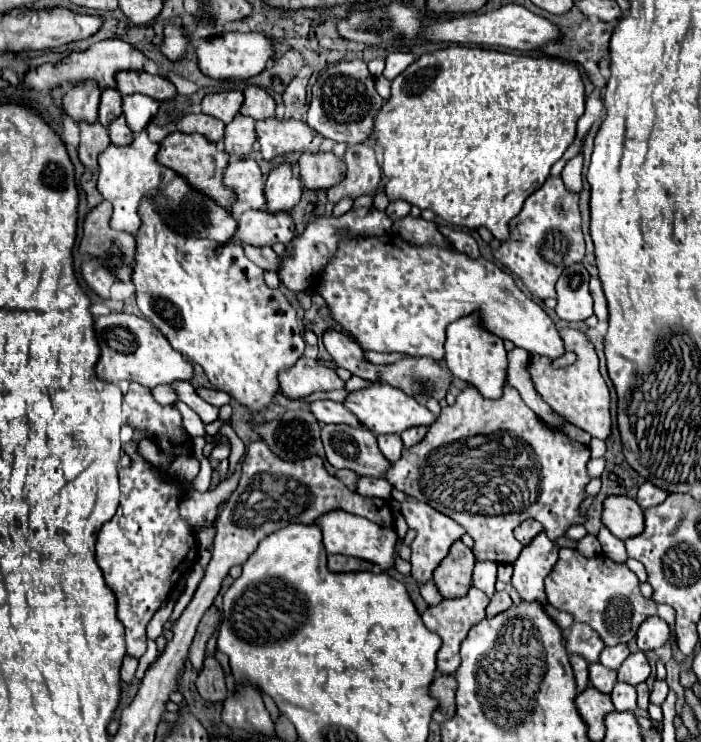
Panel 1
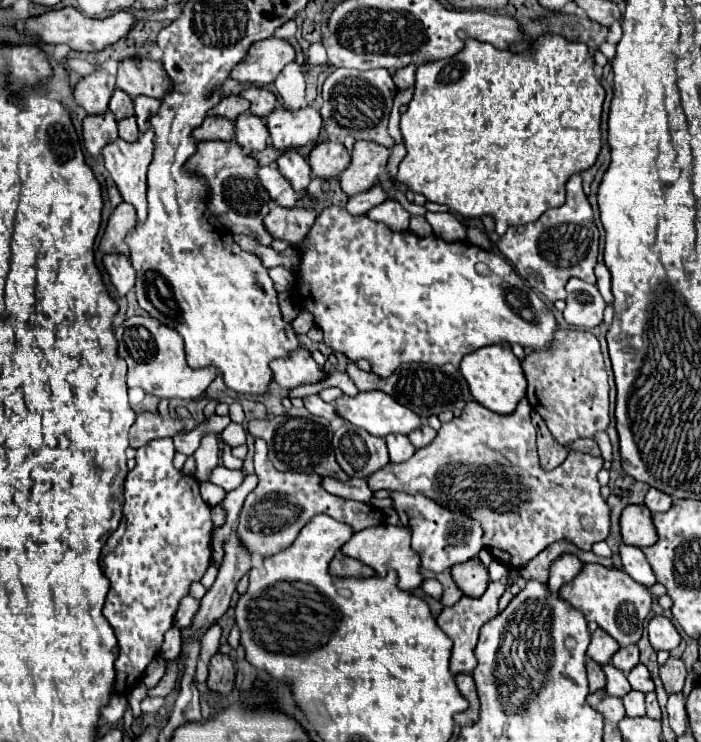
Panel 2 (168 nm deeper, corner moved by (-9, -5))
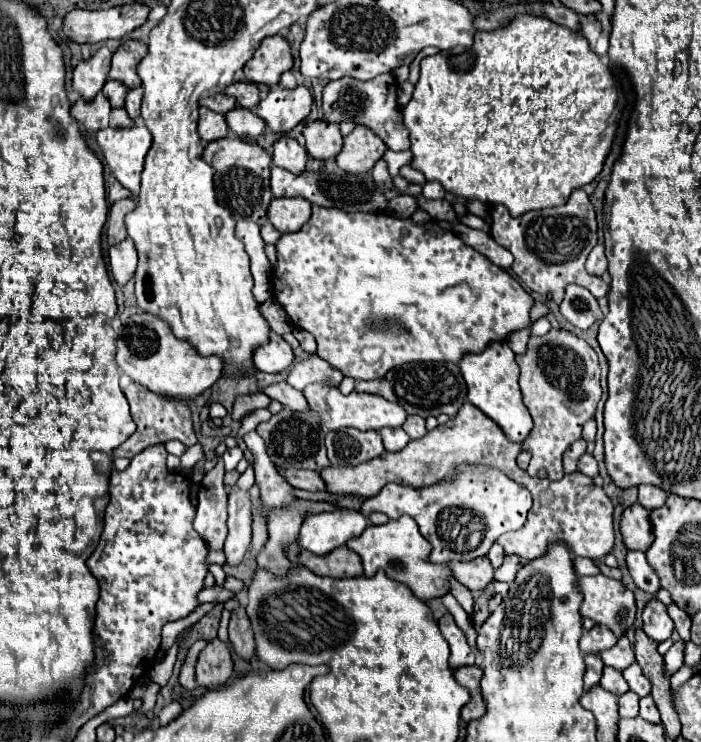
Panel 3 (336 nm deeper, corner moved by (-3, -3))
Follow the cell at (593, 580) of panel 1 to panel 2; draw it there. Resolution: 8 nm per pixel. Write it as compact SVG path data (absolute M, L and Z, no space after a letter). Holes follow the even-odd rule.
M583 563L583 569L579 571L577 579L565 583L559 593L563 601L579 609L587 621L595 621L621 647L633 645L641 639L643 623L653 607L653 597L645 585L633 581L625 571L617 567L605 567L599 563Z

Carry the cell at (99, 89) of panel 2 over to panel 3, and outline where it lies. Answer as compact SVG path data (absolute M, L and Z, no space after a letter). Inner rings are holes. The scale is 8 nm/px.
M101 47L87 61L79 61L73 69L73 89L79 91L83 99L93 99L93 95L97 95L107 81L109 65L111 51L107 47Z

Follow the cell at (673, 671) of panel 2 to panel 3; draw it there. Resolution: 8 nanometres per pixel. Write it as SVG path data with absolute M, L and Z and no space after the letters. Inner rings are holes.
M685 641L673 643L673 647L665 655L665 671L671 677L681 665L683 665L683 655L685 655Z

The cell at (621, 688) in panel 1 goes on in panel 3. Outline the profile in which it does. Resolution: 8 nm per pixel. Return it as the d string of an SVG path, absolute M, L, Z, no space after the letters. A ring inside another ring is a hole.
M627 691L619 697L619 715L621 717L635 717L639 713L639 697L633 691Z

